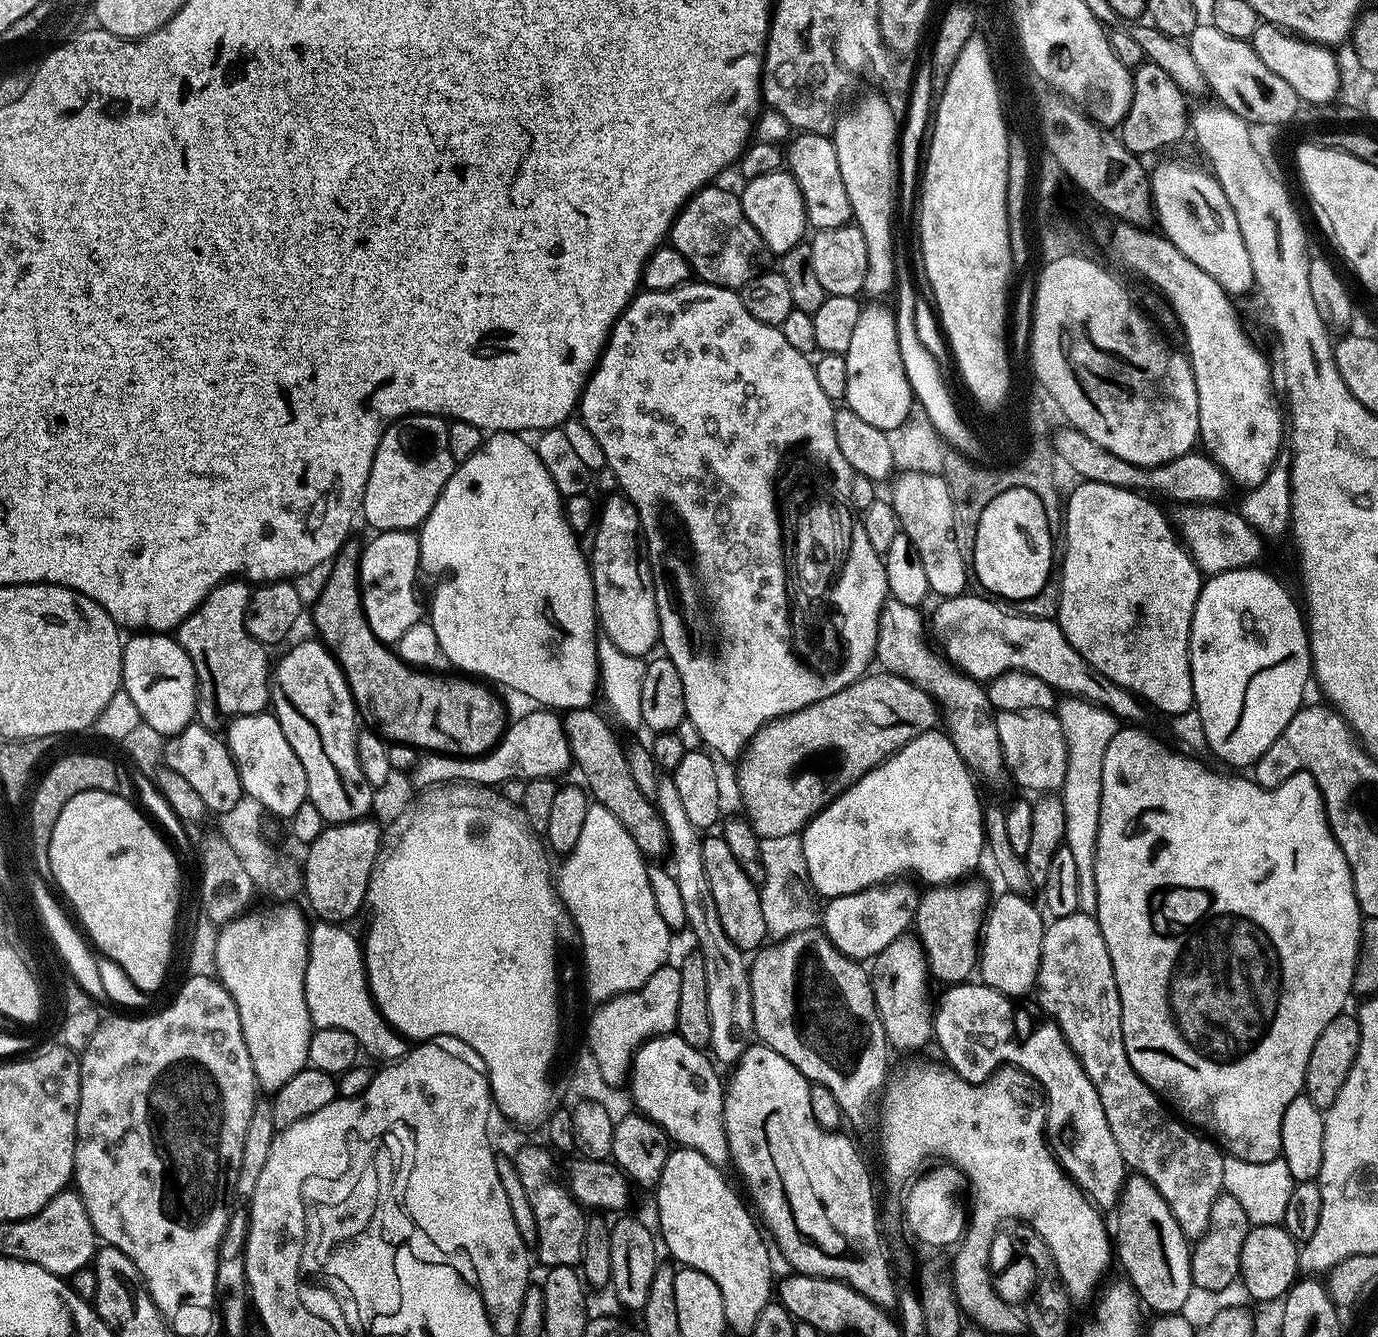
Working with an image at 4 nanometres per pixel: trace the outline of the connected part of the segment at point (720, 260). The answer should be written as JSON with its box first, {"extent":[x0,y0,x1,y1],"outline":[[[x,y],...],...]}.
{"extent":[670,187,774,290],"outline":[[[716,187],[701,188],[700,191],[693,194],[686,201],[672,224],[670,244],[671,247],[676,248],[687,258],[688,265],[692,267],[693,273],[703,283],[717,284],[723,288],[739,290],[743,288],[746,282],[750,282],[750,278],[757,276],[759,272],[769,271],[771,264],[768,263],[771,260],[773,263],[774,254],[766,246],[762,234],[758,234],[758,230],[754,230],[754,226],[750,226],[750,222],[742,210],[742,202],[739,195],[735,191],[732,193],[728,188]]]}

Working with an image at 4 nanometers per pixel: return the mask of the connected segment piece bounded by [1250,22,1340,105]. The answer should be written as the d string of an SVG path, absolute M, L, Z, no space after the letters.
M1261 22L1256 27L1250 43L1258 58L1262 58L1268 69L1274 70L1278 78L1283 78L1294 89L1300 101L1324 105L1331 105L1335 101L1335 96L1340 92L1340 64L1331 47L1301 40L1299 36L1267 22Z

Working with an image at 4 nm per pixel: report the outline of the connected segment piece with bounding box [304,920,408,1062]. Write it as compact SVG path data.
M317 921L308 935L308 958L306 974L304 975L304 993L306 1006L310 1010L310 1018L315 1029L336 1028L346 1030L354 1035L361 1051L379 1062L399 1060L408 1051L407 1039L401 1036L389 1022L381 1015L375 1004L375 999L368 985L367 965L364 962L363 947L343 925Z

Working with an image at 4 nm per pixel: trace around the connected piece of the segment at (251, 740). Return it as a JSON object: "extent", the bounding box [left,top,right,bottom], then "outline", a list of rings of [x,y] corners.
{"extent":[227,710,308,818],"outline":[[[265,710],[258,714],[234,716],[227,721],[227,728],[228,752],[236,763],[244,795],[256,799],[265,813],[273,812],[281,818],[294,815],[298,806],[302,806],[302,802],[308,798],[306,770],[302,770],[298,754],[294,754],[290,742],[286,742],[286,734],[282,734],[282,726],[275,714]]]}

